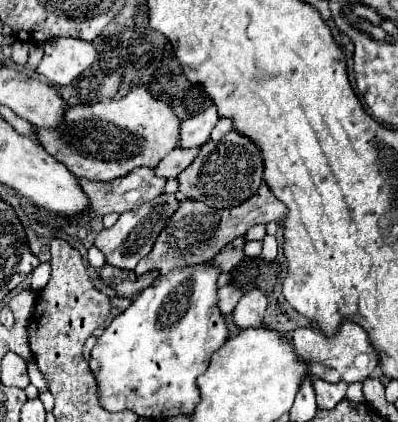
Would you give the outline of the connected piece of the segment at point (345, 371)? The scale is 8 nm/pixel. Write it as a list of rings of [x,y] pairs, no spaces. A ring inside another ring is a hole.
[[[341,320],[341,326],[333,336],[325,336],[317,326],[295,328],[293,348],[299,358],[307,358],[311,362],[313,376],[327,382],[363,382],[379,366],[379,352],[375,352],[375,346],[371,344],[367,332],[351,320]]]

